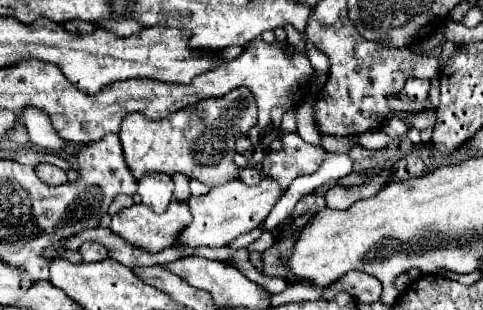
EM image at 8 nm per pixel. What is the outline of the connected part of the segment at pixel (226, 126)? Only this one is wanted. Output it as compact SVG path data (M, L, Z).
M237 87L221 99L209 97L193 107L171 113L161 121L145 121L145 117L133 113L133 117L125 117L121 123L119 139L125 163L137 181L149 173L165 173L169 177L183 173L189 179L215 187L237 179L239 167L233 163L233 155L237 153L235 135L247 133L255 121L257 103L253 101L253 93L245 87Z

